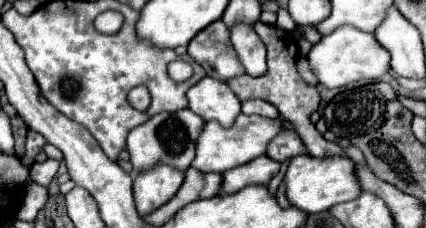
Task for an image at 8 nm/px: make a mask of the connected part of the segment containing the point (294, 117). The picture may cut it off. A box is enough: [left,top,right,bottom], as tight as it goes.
[227,22,347,158]

